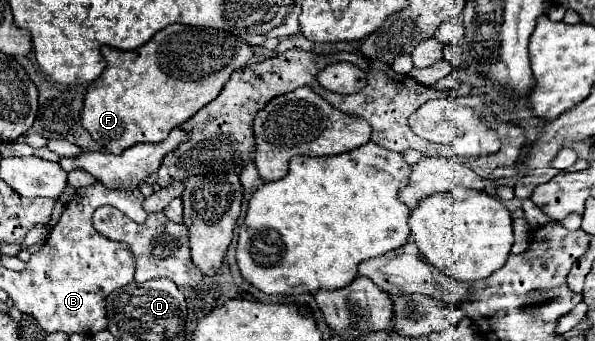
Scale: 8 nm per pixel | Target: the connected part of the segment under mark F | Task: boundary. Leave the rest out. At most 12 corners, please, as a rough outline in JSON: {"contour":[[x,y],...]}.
{"contour":[[178,23],[104,45],[80,119],[122,153],[164,141],[252,47]]}

